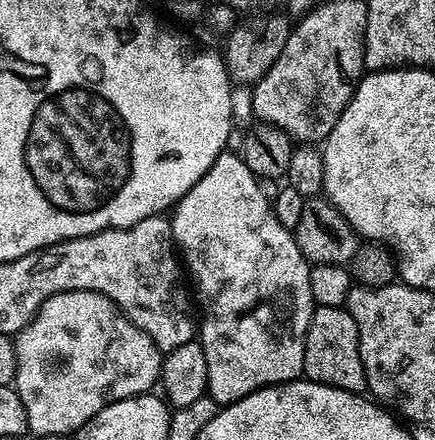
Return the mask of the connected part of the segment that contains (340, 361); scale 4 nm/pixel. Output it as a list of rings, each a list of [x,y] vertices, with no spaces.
[[[314,307],[313,317],[305,335],[303,366],[304,379],[358,394],[366,391],[363,358],[359,354],[359,330],[348,308]]]

